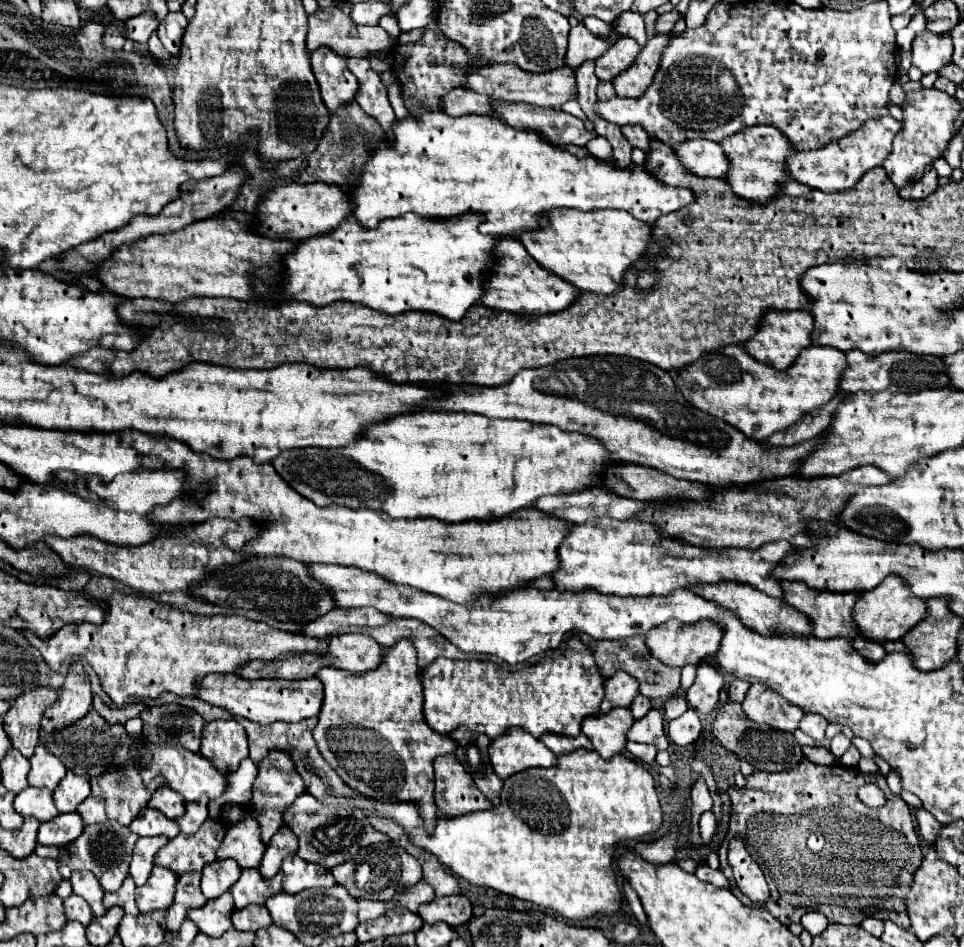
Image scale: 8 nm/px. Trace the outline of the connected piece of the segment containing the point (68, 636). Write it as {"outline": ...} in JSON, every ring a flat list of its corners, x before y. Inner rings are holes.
{"outline":[[118,592,110,598,108,604,110,604,110,610,108,610,108,614,106,614,106,622,100,624,100,626,98,626,98,624,68,624,68,626,60,628,60,630,58,630,52,638,48,638,48,640,40,640,40,638,32,636,32,634,26,632,26,630,24,630,22,634,26,636,26,640,28,640,34,648,40,650,40,654,44,656,46,664,48,664,52,670,58,670,60,662,62,662,66,656,70,656,70,658,84,658,84,660,87,660,90,666,94,666,94,672,96,672,96,676,98,676,98,680,100,680,104,692,112,698,112,702,114,702,116,706,124,706,128,700,138,700,138,698,152,698,152,700,156,700,156,698,162,696,164,692,172,692,172,694,182,696,182,698,194,698,194,696,198,696,200,682,202,682,202,678,204,678,206,674,236,674,238,668,242,668,242,664,248,664,250,660,274,660,274,658,280,658,282,654,290,654,290,652,310,652,310,654,314,654,314,652,326,652,326,648,328,648,328,640,314,640,314,638,304,636,304,634,282,632,282,630,276,630,276,628,264,624,264,622,254,622,254,620,248,620,248,618,242,618,242,616,194,616,194,614,180,612,180,610,170,608,170,606,164,608,162,604,158,604,158,602,150,600,150,598,124,596,124,594,118,594]]}

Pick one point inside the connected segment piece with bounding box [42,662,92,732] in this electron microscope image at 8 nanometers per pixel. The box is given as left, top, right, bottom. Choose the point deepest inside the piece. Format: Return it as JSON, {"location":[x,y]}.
{"location":[74,699]}

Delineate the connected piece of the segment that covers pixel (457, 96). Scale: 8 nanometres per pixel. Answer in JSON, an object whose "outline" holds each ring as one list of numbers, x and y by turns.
{"outline":[[454,88,440,100,442,112,448,116,464,116,464,114,490,114,492,98,470,92,466,88]]}

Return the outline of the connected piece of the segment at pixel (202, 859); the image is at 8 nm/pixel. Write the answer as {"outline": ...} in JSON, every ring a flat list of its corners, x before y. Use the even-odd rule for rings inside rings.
{"outline":[[210,818,202,828,192,834,178,834,166,846,158,850,156,864,170,868,178,874,182,872,200,872,206,864,216,860,216,850,226,834,226,824,220,818]]}

